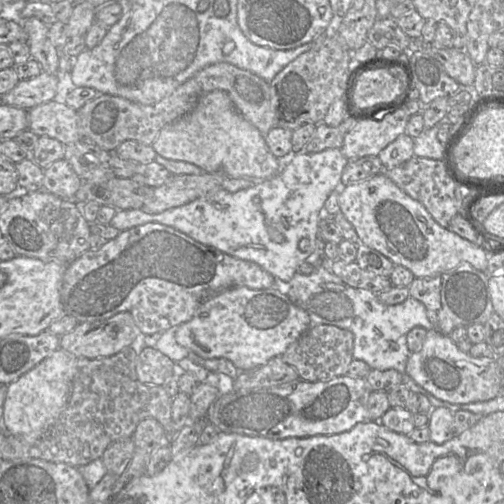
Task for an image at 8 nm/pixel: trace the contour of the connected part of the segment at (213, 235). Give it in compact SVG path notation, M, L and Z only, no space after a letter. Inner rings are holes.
M328 148L318 153L299 151L277 175L258 181L250 188L233 193L220 190L159 214L145 213L142 209L117 210L110 225L120 231L148 222L171 226L206 246L258 264L274 276L276 285L287 284L297 273L298 266L316 250L325 201L332 191L341 187L342 173L348 162L338 148ZM269 229L279 231L283 241L272 241ZM303 238L310 241L305 252L298 246Z

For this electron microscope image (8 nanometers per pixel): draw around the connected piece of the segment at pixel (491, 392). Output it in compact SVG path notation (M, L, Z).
M435 329L427 330L421 349L409 355L406 373L436 398L453 404L488 401L501 391L501 370L496 358L472 357L461 351L448 335Z

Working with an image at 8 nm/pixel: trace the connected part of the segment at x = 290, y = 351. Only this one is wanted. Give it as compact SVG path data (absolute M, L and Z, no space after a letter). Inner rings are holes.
M322 324L312 325L280 357L296 369L299 379L317 382L346 375L348 367L354 359L353 350L354 335L349 330Z

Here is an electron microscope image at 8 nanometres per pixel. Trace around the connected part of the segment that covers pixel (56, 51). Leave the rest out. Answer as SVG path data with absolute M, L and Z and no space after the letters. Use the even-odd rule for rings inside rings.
M30 17L23 19L23 28L31 57L40 63L44 72L55 74L59 70L60 48L52 44L49 26L36 17Z

